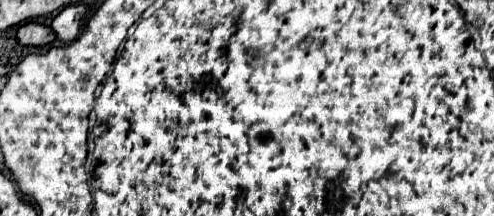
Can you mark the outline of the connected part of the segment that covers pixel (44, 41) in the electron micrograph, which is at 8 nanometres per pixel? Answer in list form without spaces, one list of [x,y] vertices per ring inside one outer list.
[[[25,23],[17,31],[17,41],[23,47],[45,47],[55,41],[55,35],[49,27],[39,23]]]

